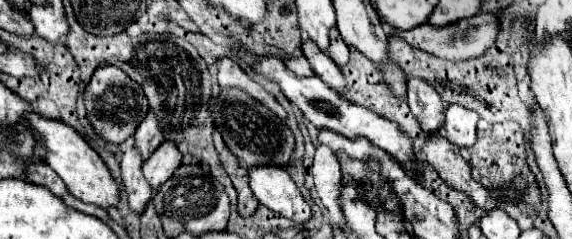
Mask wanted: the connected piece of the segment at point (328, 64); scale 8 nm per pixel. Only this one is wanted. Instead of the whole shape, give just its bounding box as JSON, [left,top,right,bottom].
[303,40,343,94]

